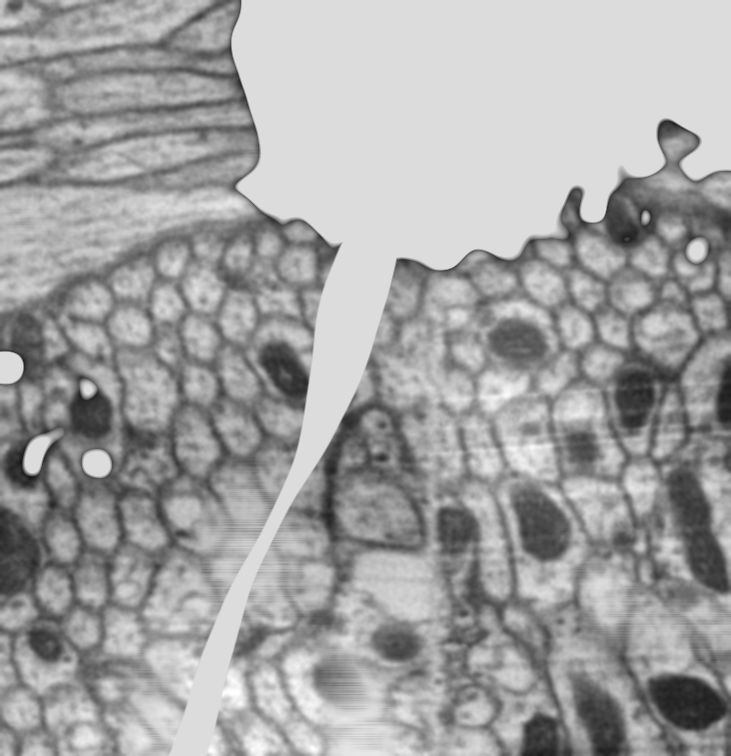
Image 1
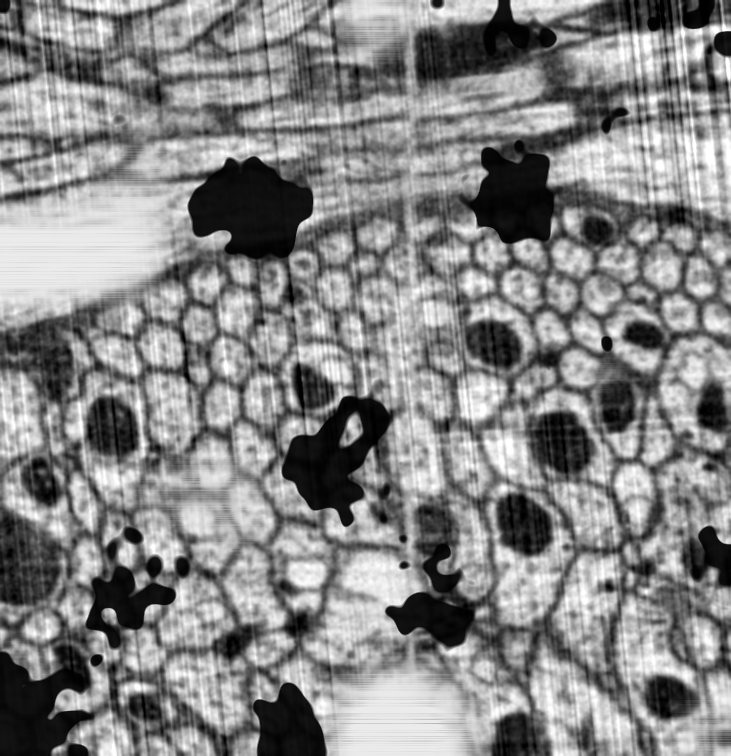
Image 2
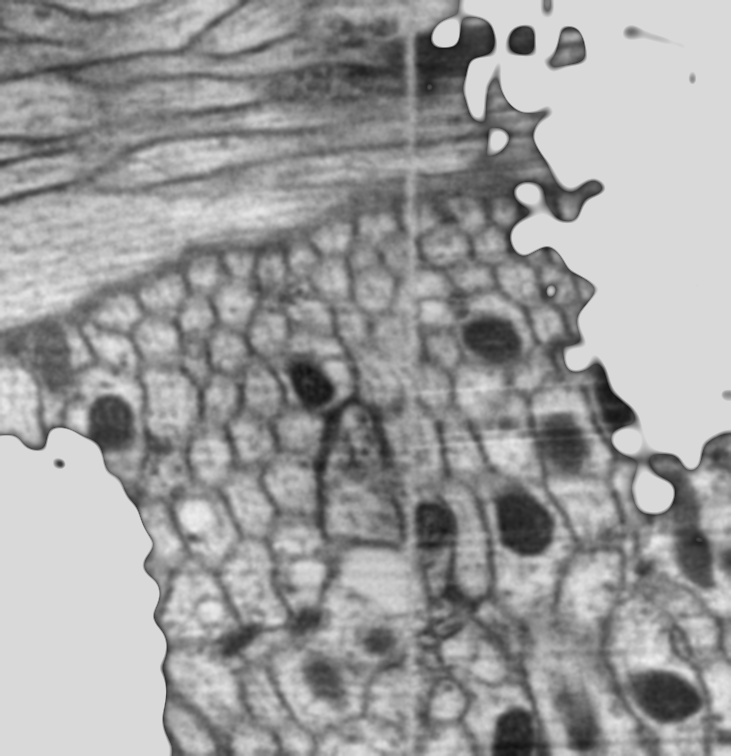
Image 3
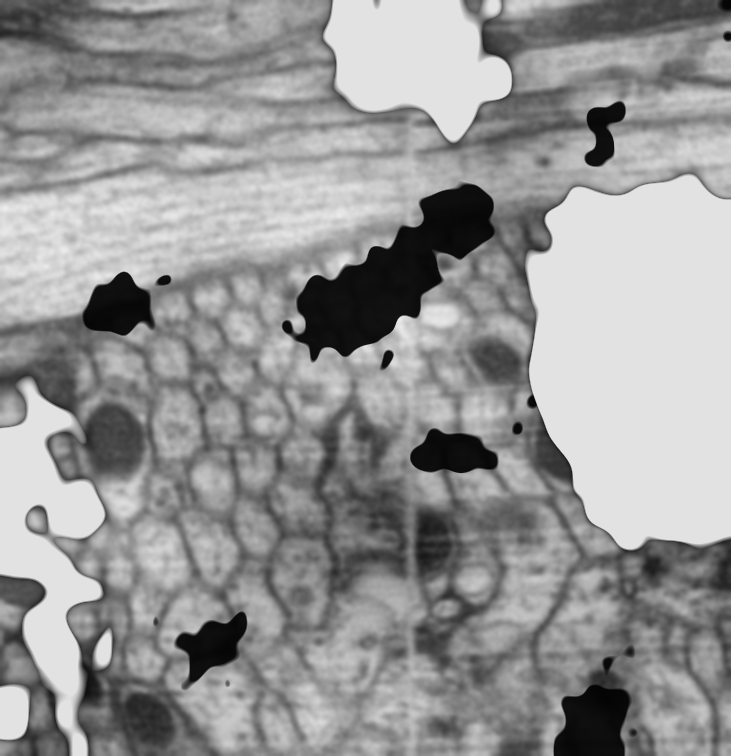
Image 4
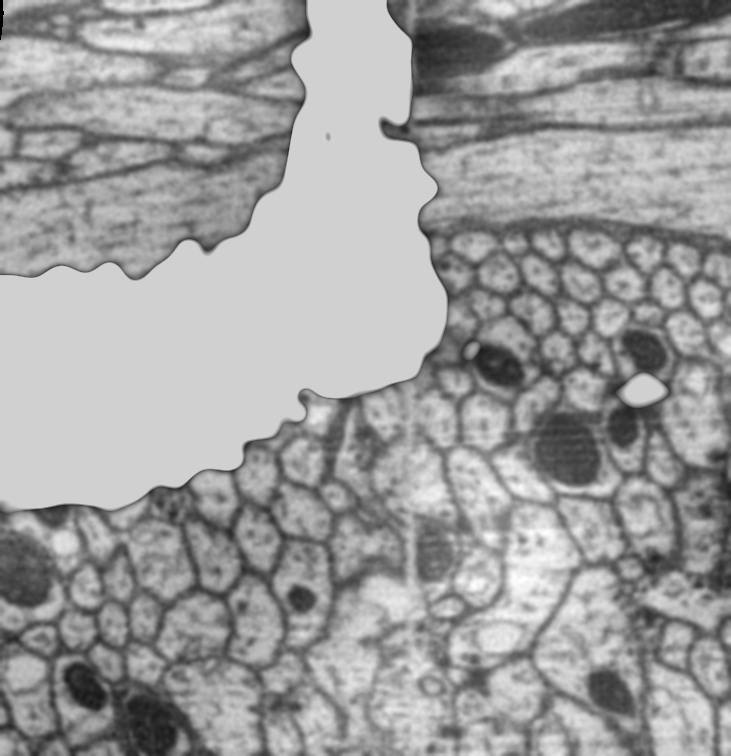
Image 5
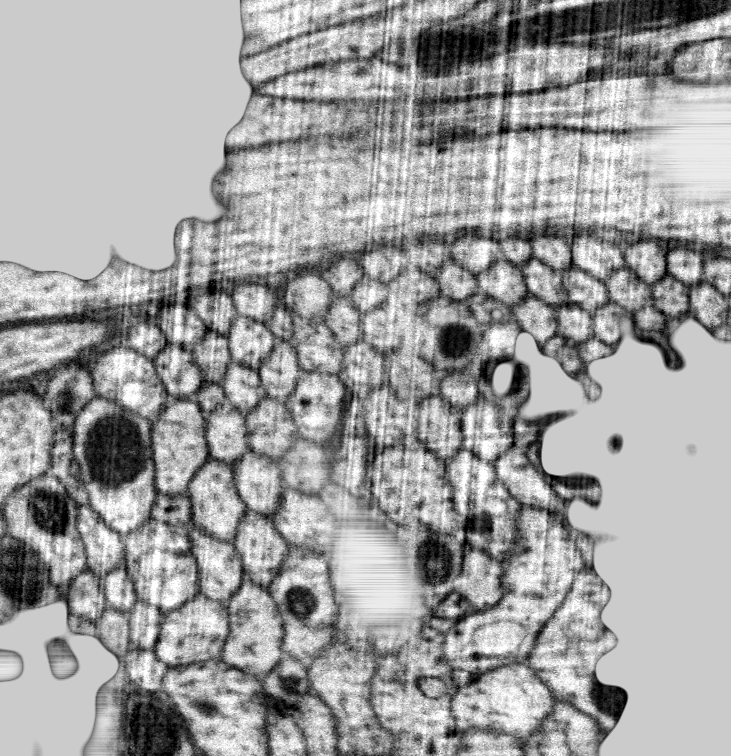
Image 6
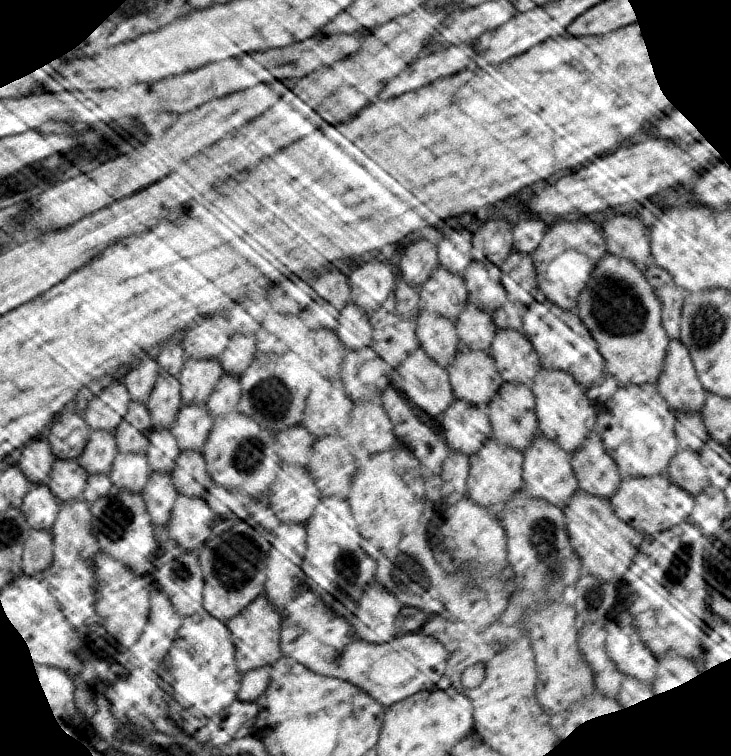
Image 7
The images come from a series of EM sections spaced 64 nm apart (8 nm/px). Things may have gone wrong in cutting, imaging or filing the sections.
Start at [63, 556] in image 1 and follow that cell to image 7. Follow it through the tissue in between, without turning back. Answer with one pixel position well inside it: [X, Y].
[722, 418]

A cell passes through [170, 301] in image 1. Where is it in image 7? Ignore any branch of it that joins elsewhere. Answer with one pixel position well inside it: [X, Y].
[483, 281]

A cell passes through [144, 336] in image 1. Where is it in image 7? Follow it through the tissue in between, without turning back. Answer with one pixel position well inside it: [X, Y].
[518, 273]

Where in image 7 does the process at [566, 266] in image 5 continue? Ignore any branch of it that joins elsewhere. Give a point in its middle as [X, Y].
[131, 435]

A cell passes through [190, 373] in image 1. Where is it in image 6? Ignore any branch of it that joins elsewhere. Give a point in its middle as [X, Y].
[226, 434]

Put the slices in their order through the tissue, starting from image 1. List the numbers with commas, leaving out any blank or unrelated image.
1, 3, 2, 4, 5, 6, 7

